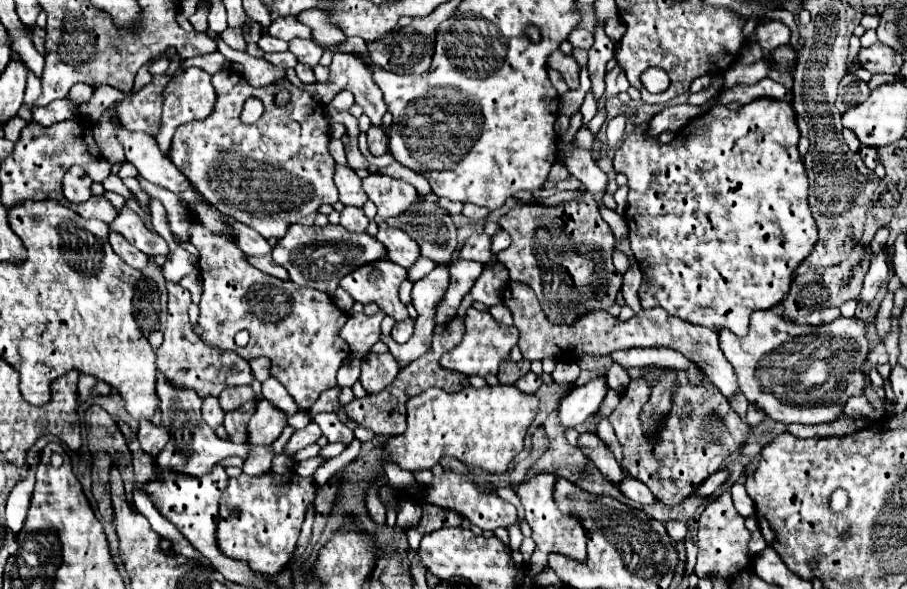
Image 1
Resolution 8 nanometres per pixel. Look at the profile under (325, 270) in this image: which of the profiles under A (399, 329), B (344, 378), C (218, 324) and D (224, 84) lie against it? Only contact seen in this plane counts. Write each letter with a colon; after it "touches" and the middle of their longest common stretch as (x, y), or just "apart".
A: apart
B: apart
C: touches (310, 287)
D: touches (287, 231)

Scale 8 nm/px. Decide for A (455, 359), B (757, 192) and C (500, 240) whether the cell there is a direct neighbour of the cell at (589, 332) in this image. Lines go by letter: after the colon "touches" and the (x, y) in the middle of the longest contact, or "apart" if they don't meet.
A: touches (518, 333)
B: touches (681, 319)
C: apart

